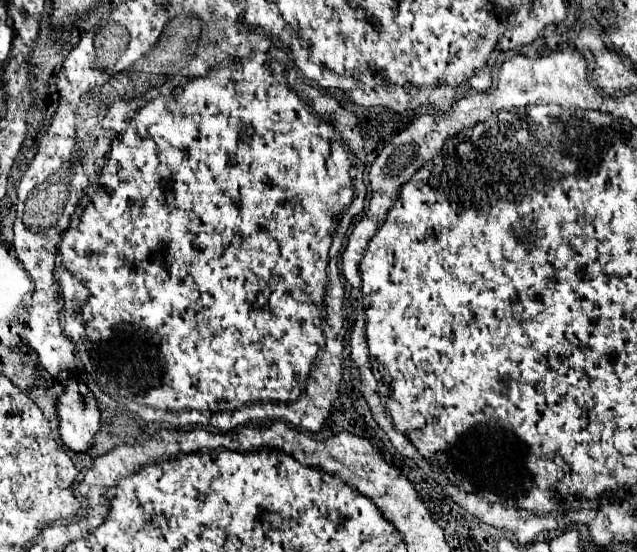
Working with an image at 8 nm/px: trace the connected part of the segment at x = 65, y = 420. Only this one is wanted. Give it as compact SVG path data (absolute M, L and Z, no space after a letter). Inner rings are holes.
M70 379L66 393L58 397L56 407L62 443L78 453L88 451L100 431L100 409L92 391L84 383Z

